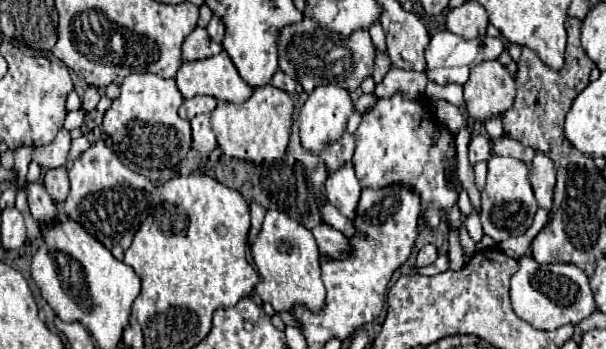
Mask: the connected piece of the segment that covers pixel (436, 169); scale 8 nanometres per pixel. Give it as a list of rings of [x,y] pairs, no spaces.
[[[405,94],[379,98],[377,104],[363,114],[359,128],[353,134],[355,154],[353,166],[363,188],[385,188],[391,184],[407,186],[421,198],[423,222],[431,232],[437,232],[439,222],[447,218],[447,210],[457,204],[457,186],[451,180],[457,166],[455,136],[443,128],[433,116],[429,100],[411,100]]]

